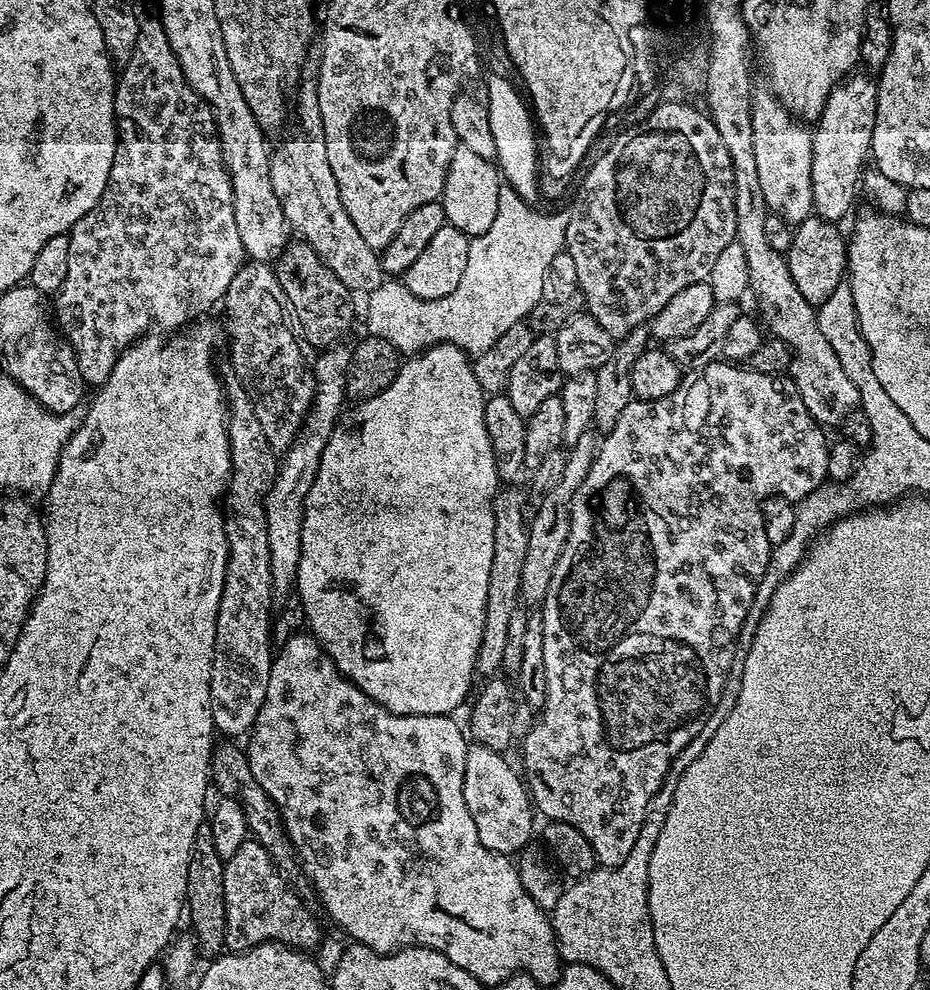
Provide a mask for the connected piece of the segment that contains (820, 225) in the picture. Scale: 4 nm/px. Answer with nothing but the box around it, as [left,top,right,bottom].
[787,214,847,308]

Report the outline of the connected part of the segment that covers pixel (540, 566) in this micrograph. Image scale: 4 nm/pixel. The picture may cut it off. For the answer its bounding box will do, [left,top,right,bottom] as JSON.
[521,431,598,608]

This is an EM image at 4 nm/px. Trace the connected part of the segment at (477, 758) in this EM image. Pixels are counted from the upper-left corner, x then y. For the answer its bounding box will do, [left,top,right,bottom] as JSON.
[464,743,534,857]

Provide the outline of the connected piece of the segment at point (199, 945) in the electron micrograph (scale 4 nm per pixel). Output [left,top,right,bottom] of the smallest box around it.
[184,823,226,958]

